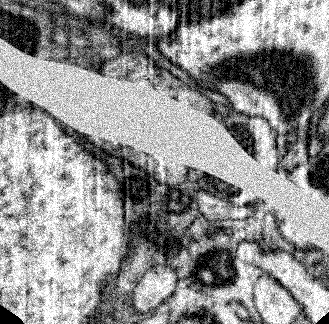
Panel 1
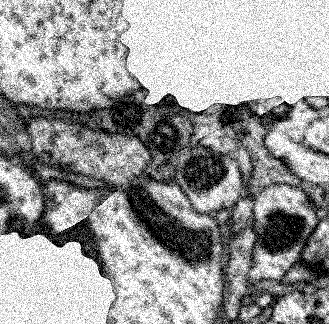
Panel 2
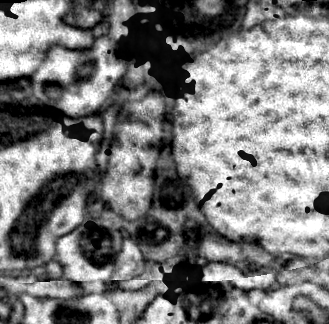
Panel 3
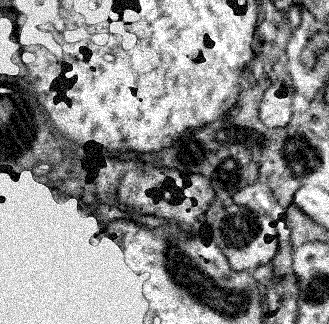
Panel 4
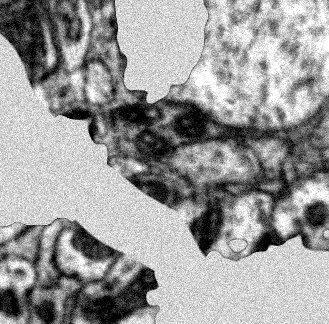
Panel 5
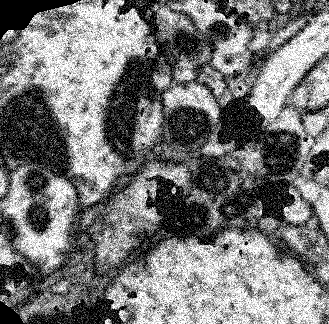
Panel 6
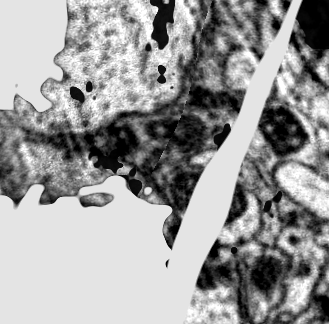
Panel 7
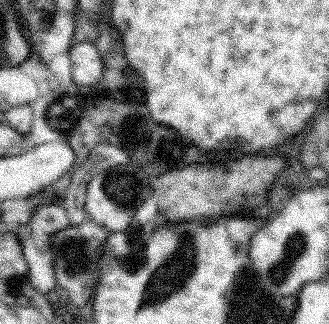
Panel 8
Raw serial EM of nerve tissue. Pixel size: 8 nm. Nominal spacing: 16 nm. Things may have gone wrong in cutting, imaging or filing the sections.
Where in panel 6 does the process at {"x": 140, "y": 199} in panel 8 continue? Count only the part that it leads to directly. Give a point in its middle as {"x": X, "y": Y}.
{"x": 192, "y": 110}

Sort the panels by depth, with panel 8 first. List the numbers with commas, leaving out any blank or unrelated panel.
8, 7, 6, 5, 4, 3, 2, 1

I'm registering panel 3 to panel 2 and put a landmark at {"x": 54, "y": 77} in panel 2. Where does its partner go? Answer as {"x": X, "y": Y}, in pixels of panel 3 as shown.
{"x": 203, "y": 119}

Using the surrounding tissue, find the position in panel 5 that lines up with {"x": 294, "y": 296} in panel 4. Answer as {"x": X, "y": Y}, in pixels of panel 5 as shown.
{"x": 34, "y": 310}

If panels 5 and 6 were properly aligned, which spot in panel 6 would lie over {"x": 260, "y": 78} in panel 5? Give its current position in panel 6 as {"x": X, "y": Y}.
{"x": 164, "y": 299}

